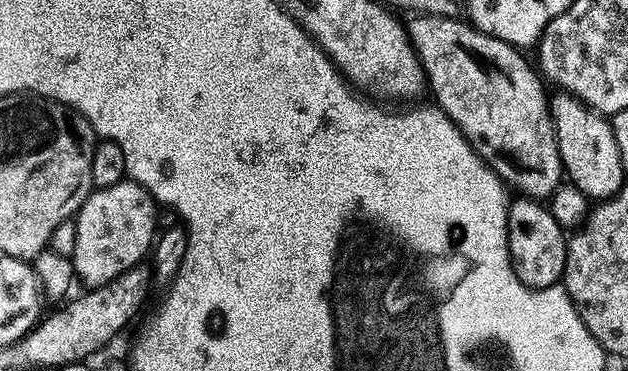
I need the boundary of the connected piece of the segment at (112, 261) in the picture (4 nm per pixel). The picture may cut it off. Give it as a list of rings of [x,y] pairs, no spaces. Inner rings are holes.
[[[126,179],[118,185],[90,193],[75,217],[77,234],[73,237],[71,260],[73,272],[79,281],[81,277],[85,287],[106,285],[114,281],[120,273],[142,264],[159,229],[158,214],[159,209],[153,196],[133,179]]]

